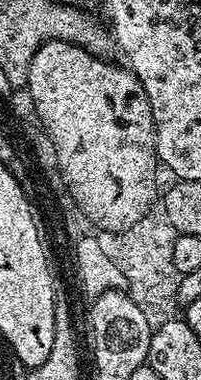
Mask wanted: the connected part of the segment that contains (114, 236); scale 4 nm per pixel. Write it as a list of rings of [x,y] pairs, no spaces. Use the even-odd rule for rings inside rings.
[[[152,209],[137,221],[137,225],[123,231],[103,231],[98,236],[105,254],[111,257],[128,281],[130,290],[140,300],[175,299],[177,276],[173,269],[173,241],[176,231],[162,209]]]

